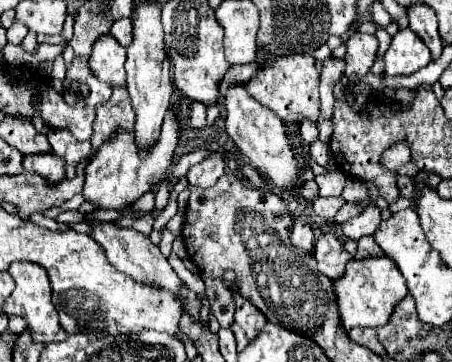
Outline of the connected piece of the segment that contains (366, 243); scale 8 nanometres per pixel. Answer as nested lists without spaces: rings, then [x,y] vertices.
[[[362,237],[358,241],[358,251],[356,251],[356,259],[366,259],[366,257],[382,257],[384,251],[378,247],[378,243],[374,241],[374,237]]]

